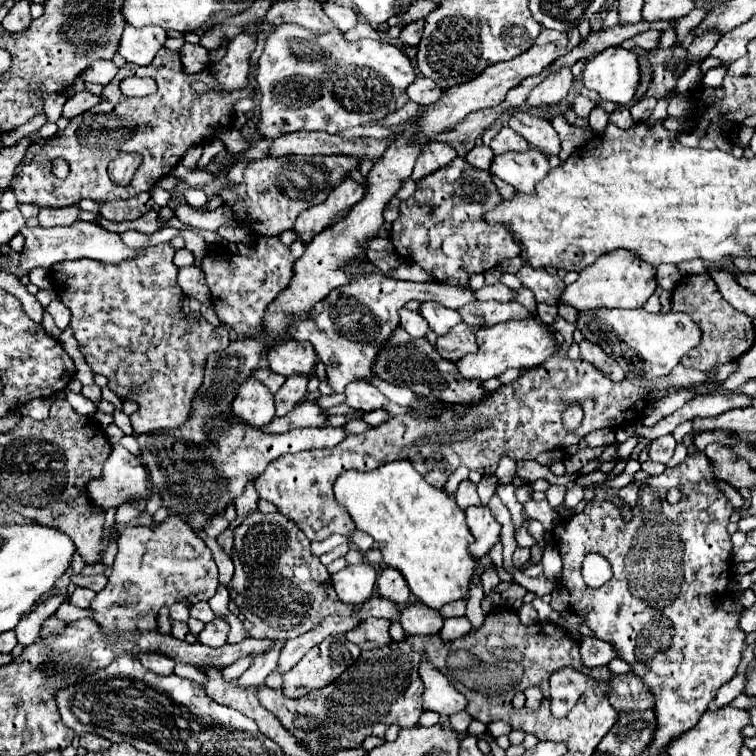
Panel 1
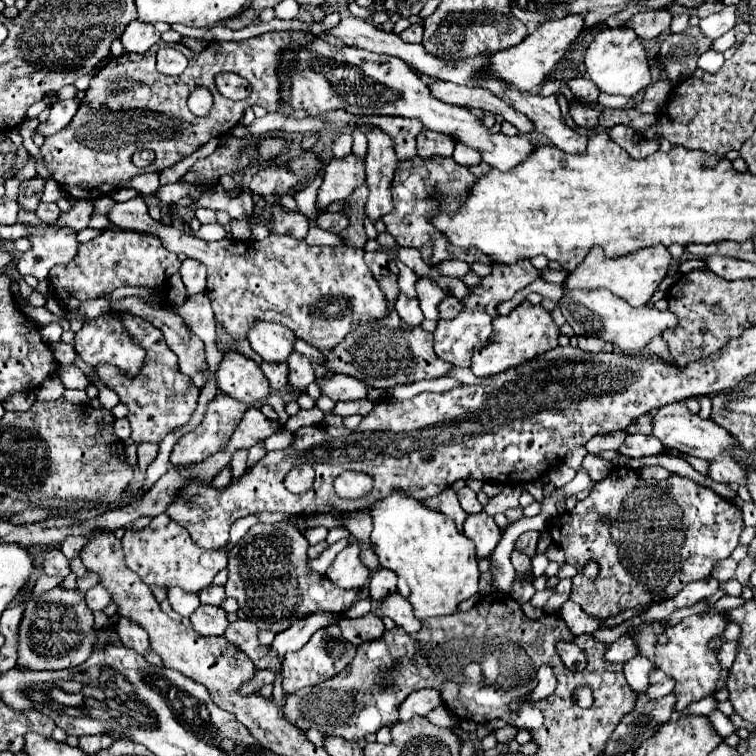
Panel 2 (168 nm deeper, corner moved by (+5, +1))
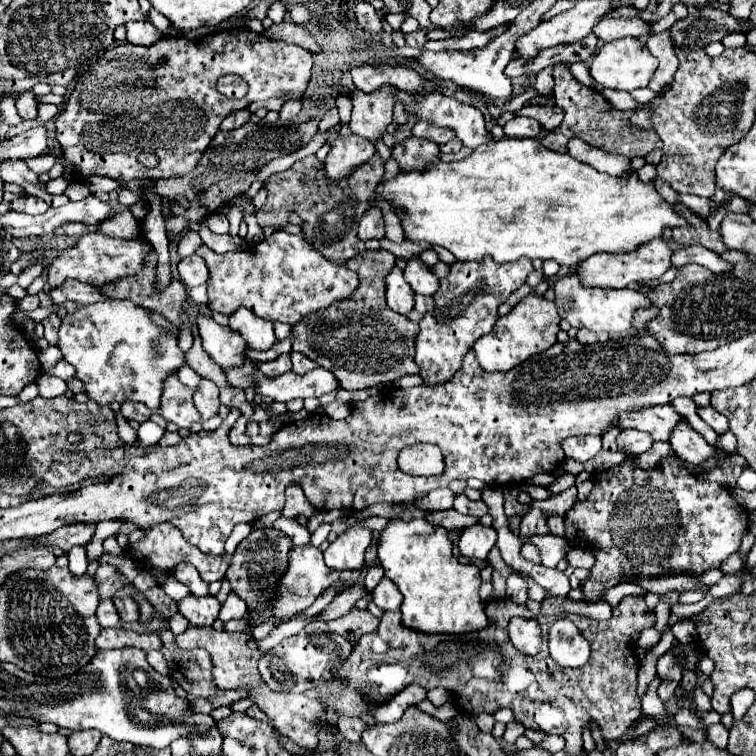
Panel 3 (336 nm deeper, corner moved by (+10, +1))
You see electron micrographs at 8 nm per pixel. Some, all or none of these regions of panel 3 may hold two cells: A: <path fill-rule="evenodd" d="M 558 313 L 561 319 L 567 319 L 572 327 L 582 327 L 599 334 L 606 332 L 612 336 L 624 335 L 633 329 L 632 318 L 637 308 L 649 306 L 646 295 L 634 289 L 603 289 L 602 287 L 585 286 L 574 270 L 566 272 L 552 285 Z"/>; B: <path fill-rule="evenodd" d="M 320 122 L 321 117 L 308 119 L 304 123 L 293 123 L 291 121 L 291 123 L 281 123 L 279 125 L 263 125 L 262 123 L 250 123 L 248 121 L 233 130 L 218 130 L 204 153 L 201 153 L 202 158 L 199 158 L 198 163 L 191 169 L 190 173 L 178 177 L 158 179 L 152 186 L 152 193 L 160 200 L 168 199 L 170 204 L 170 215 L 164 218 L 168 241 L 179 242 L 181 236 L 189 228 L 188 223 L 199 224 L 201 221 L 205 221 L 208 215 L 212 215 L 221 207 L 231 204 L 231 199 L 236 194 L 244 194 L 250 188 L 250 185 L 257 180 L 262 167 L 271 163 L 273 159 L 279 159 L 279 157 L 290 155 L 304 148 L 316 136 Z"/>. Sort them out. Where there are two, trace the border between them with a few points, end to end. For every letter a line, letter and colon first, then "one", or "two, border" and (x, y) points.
A: one
B: one

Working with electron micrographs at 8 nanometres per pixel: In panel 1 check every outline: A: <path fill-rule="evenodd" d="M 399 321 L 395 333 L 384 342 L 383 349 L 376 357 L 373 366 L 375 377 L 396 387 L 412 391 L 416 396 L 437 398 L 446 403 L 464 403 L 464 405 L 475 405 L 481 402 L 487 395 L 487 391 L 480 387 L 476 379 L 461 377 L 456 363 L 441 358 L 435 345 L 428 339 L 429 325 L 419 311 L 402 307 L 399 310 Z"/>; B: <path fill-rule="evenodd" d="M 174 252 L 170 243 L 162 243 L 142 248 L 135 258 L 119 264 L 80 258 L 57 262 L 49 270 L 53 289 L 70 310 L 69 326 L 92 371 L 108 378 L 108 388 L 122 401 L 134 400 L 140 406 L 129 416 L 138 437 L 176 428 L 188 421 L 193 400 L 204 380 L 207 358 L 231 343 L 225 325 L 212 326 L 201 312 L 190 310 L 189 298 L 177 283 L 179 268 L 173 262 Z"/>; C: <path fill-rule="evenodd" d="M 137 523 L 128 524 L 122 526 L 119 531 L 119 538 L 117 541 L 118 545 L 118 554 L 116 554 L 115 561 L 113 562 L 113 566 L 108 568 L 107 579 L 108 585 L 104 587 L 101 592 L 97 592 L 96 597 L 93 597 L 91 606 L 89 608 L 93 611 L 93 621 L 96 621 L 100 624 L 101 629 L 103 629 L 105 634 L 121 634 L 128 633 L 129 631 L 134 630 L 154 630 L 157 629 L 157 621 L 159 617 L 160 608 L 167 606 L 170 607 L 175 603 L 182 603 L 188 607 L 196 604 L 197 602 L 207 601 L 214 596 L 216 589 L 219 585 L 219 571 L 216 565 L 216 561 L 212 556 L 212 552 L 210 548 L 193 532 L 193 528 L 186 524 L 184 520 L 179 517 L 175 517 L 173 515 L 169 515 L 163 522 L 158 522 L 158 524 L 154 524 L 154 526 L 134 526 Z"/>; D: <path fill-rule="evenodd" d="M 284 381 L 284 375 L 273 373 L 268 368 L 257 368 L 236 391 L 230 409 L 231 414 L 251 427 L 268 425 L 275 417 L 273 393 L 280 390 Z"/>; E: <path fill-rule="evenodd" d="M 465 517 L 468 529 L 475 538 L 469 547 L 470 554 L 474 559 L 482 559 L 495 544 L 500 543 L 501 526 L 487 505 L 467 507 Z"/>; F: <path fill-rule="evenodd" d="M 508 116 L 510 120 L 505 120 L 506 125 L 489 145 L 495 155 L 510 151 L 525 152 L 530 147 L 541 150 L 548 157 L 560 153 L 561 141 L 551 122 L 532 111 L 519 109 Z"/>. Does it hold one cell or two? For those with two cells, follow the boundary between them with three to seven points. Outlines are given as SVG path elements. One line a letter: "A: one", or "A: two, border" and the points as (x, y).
A: two, border (399, 324), (410, 336), (427, 337)
B: one
C: one
D: two, border (253, 374), (263, 383), (272, 393)
E: one
F: two, border (505, 126), (511, 127), (519, 133), (531, 146)

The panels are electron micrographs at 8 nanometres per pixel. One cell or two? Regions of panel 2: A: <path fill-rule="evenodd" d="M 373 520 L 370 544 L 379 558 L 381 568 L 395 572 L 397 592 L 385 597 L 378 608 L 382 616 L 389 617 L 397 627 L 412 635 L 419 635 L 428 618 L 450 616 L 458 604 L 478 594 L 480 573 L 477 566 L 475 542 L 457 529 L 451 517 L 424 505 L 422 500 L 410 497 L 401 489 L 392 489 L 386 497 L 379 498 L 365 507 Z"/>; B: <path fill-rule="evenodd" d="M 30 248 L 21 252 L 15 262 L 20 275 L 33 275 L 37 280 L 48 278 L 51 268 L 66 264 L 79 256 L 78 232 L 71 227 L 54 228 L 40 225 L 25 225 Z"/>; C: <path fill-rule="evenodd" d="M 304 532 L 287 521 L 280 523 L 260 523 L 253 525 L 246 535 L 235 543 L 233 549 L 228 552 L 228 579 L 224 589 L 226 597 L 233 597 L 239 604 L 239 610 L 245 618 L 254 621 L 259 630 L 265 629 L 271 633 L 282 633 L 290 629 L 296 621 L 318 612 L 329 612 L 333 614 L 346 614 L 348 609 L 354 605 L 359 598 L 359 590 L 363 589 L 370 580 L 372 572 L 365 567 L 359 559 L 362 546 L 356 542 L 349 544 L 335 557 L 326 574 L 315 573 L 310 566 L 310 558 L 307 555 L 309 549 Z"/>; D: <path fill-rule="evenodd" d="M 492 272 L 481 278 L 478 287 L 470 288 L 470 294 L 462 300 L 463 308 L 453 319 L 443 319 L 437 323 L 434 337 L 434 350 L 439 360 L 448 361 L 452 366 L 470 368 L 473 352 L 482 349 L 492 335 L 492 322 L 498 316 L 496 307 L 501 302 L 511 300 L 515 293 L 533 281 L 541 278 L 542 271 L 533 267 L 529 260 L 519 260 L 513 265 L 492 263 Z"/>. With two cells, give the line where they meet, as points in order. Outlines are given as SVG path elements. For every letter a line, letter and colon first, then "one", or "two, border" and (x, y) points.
A: two, border (397, 592), (410, 604), (413, 613), (424, 621)
B: one
C: two, border (326, 574), (328, 578), (340, 587), (356, 588), (358, 590)
D: one

